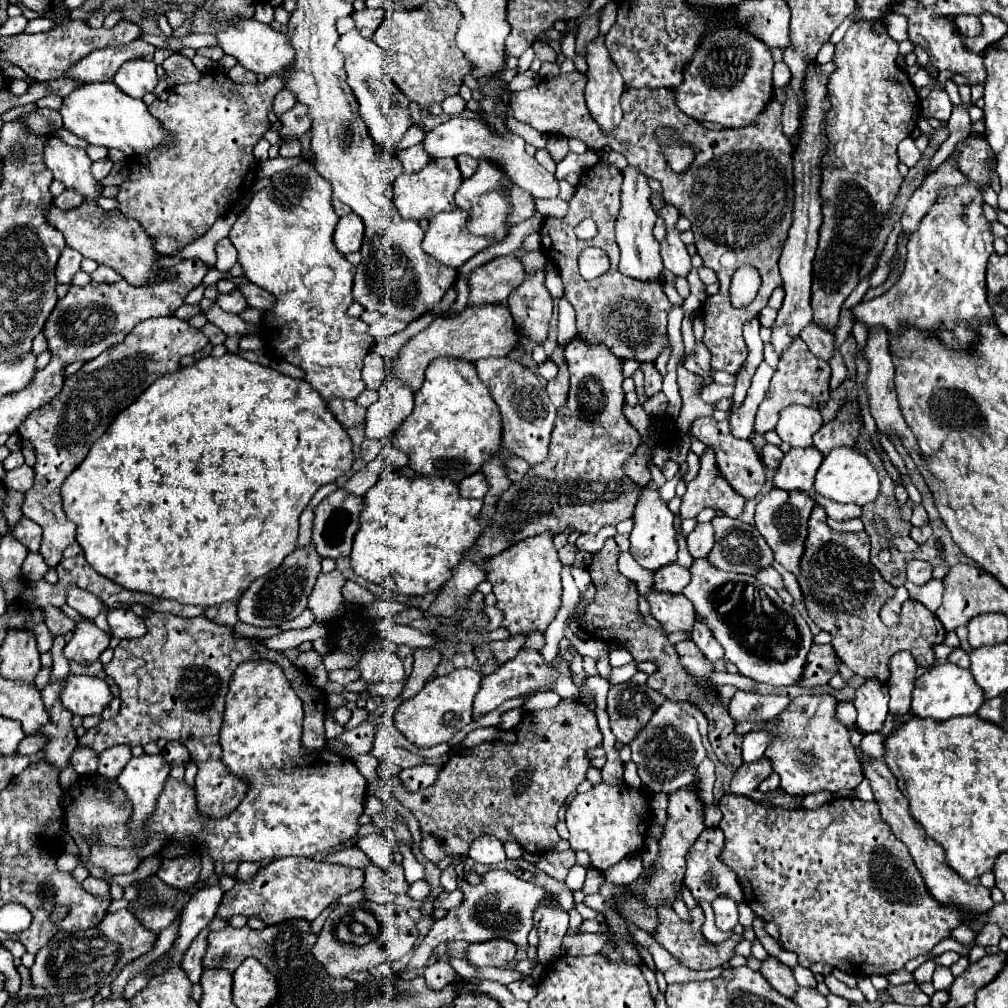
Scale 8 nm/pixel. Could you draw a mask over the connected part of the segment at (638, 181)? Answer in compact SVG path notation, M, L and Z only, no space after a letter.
M627 166L623 170L623 184L621 184L621 210L615 222L615 236L617 236L617 244L621 250L621 258L619 258L619 272L631 278L639 278L639 280L651 280L651 278L659 278L663 272L663 262L661 262L661 254L659 254L659 242L653 238L653 222L657 220L655 210L651 208L649 196L651 196L651 188L647 184L647 176L633 168Z

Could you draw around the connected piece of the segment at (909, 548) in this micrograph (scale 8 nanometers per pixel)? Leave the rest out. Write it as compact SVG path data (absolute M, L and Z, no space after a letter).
M897 536L891 540L891 544L899 550L899 552L915 552L919 548L919 544L915 544L909 536Z

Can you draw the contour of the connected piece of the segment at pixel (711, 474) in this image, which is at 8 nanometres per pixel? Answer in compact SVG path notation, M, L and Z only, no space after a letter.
M707 448L705 454L700 457L699 474L687 484L687 492L681 498L681 518L695 518L703 508L715 508L715 510L721 510L725 516L737 518L743 512L743 504L745 504L745 500L719 474L711 448Z

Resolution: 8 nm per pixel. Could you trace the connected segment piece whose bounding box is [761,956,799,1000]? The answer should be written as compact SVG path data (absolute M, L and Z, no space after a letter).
M769 956L763 966L761 966L761 974L767 978L767 982L779 992L783 994L785 998L795 998L795 992L797 992L797 982L793 978L793 972L789 966L781 964L777 958Z

